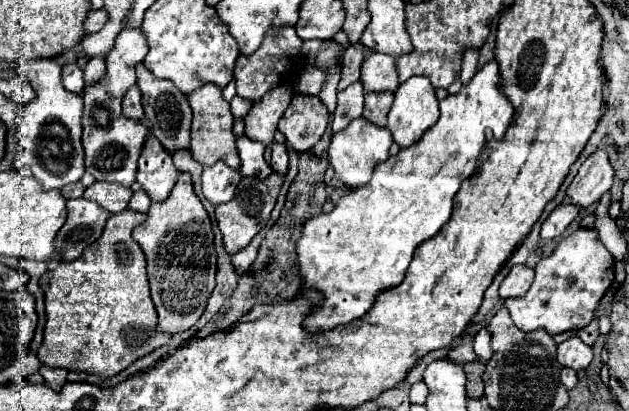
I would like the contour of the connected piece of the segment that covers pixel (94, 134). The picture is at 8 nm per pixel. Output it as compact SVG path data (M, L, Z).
M143 25L139 27L125 27L111 53L105 57L107 65L107 79L87 87L83 91L83 147L85 147L85 167L97 181L113 181L125 187L135 183L137 173L137 159L143 147L143 141L149 129L143 123L131 121L121 113L121 99L125 91L135 85L135 65L141 63L147 55L145 31Z

